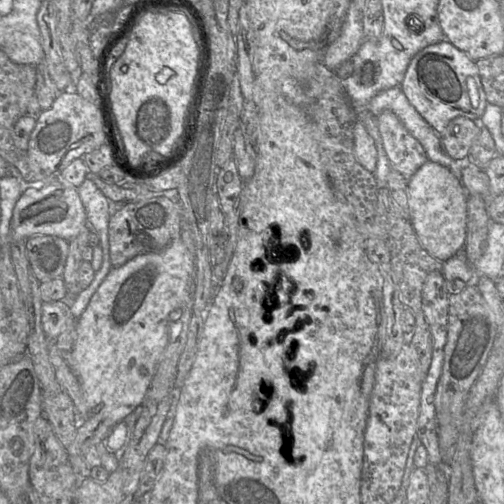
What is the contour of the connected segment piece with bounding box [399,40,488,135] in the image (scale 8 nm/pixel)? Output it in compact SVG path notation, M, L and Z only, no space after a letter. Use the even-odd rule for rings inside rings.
M447 40L432 44L419 51L411 59L399 87L409 103L439 135L444 133L449 122L456 117L465 117L474 123L476 119L481 118L488 104L476 61ZM468 77L474 79L474 85L478 89L479 104L477 108L473 108L471 105L466 85Z

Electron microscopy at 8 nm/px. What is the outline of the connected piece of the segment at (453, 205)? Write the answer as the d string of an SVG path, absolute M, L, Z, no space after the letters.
M428 160L407 181L409 220L423 248L440 262L461 252L466 243L467 193L446 167Z

